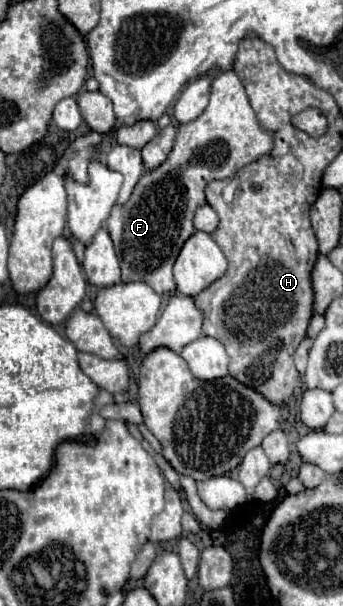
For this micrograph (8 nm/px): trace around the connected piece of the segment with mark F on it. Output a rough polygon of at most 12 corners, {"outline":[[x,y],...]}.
{"outline":[[233,70],[107,230],[123,282],[173,292],[211,180],[271,150]]}

